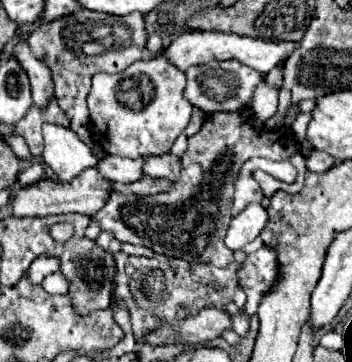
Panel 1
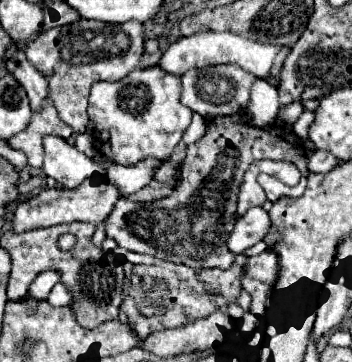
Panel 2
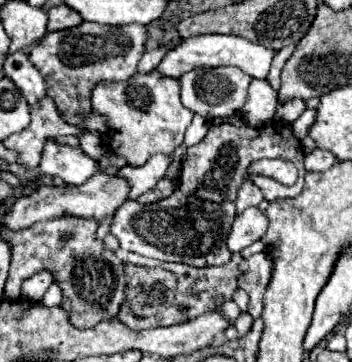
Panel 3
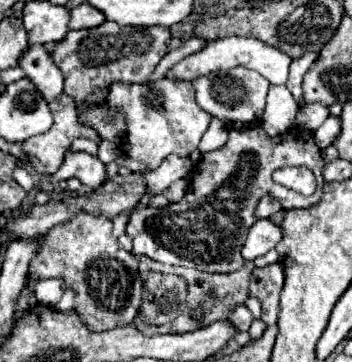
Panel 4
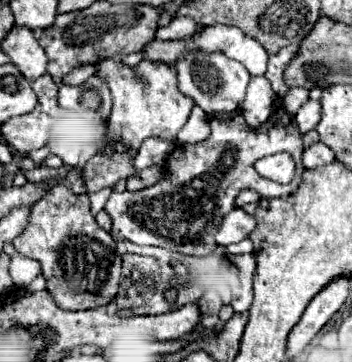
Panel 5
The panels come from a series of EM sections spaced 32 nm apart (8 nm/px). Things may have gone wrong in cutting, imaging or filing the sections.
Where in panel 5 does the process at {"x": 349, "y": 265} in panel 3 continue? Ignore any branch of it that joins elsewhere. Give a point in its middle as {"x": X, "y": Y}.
{"x": 322, "y": 308}

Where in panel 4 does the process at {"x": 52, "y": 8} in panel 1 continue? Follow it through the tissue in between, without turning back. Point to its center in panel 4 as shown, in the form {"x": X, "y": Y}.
{"x": 80, "y": 17}

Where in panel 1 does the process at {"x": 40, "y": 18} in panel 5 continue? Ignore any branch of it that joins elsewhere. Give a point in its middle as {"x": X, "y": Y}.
{"x": 23, "y": 4}

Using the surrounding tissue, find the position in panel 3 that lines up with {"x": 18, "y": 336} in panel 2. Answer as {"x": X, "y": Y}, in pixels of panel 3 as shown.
{"x": 13, "y": 335}

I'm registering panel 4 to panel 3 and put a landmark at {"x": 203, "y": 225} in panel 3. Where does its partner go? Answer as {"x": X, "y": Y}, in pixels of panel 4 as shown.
{"x": 217, "y": 231}

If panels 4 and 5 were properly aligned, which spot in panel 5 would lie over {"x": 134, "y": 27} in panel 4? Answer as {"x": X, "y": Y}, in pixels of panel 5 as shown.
{"x": 122, "y": 3}

